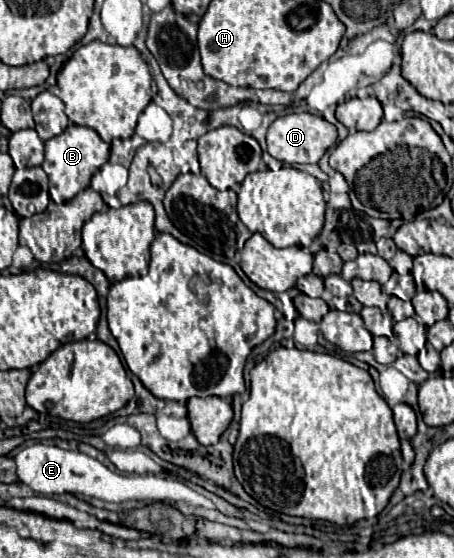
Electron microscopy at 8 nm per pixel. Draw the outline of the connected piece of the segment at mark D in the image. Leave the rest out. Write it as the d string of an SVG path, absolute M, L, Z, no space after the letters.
M287 114L277 118L267 132L267 152L285 162L285 164L317 164L319 158L335 144L337 140L337 128L333 124L329 124L323 116L315 116L315 114Z

